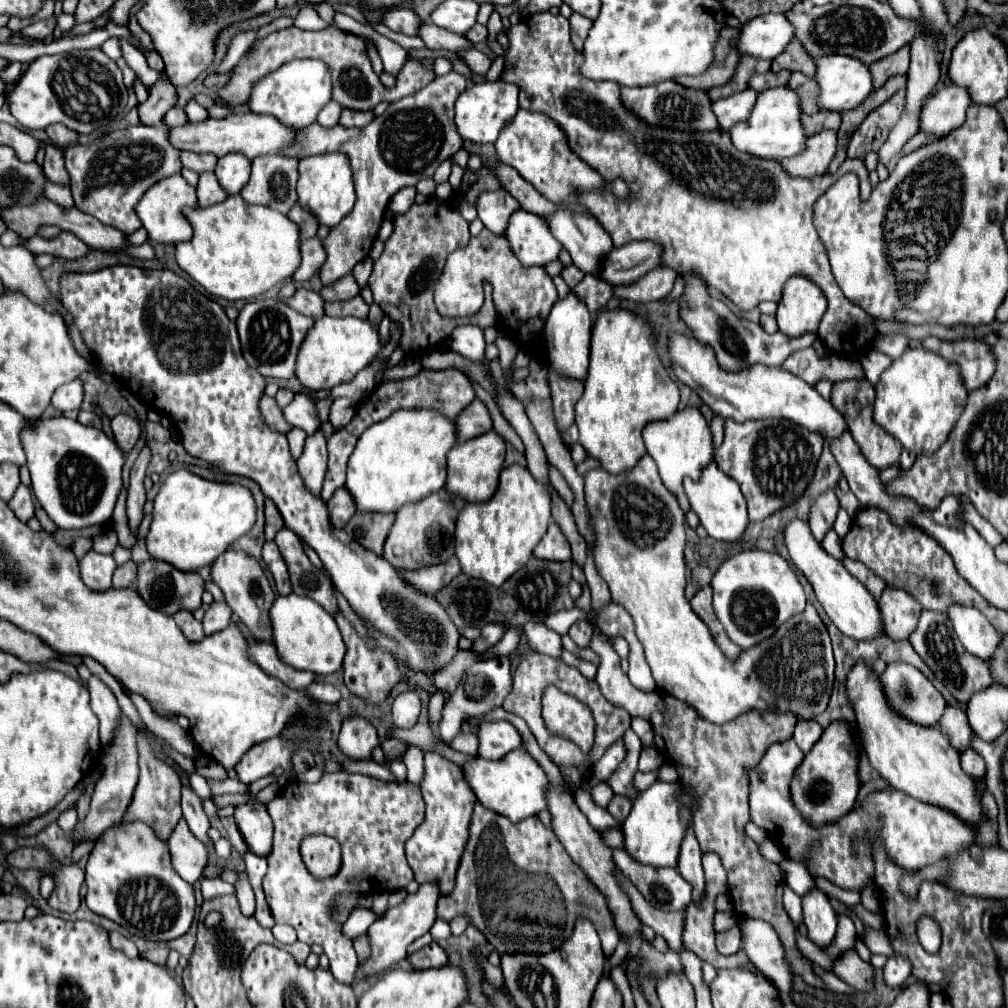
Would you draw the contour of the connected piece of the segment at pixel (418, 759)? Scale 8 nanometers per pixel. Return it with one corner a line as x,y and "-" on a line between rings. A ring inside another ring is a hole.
410,746
404,754
404,764
408,768
408,782
412,784
420,784
422,776
424,776
424,760
422,760
422,752
418,746

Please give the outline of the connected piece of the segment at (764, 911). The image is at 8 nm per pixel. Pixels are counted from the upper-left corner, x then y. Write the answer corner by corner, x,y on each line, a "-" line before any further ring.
598,630
592,638
592,650
600,656
600,668
596,682
600,692
610,704
616,704
632,718
644,718
652,724
654,740
652,748
664,754
670,760
680,780
696,790
700,806
694,816
694,832
700,842
702,852
716,852
722,858
722,864
728,872
728,896
734,906
734,912
744,918
758,918
774,926
784,950
790,972
800,976
808,986
828,990
828,986
814,972
812,964
802,956
796,946
794,924
782,908
782,892
784,882
778,864
766,862
758,854
758,844
744,834
744,824
750,820
748,816
748,770
752,770
770,744
784,742
792,738
796,716
794,714
772,714
772,712
746,712
728,724
712,724
704,718
698,718
690,706
672,696
664,696
664,692
640,692
628,676
620,668
620,658
612,650
608,638

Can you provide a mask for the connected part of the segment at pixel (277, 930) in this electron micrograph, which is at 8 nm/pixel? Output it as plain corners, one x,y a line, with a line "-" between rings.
276,924
276,926
272,928
272,934
274,934
276,940
280,940
282,944
292,944
292,942
296,942
296,932
294,932
294,928
288,926
288,924

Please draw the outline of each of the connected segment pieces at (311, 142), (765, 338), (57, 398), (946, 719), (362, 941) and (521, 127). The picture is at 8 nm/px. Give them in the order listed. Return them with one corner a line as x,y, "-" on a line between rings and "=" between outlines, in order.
448,72
434,78
432,84
420,92
392,102
386,112
374,118
366,128
322,128
320,124
310,124
296,134
292,148
284,148
284,152
280,152
282,156
296,160
302,156
342,152
350,160
356,184
356,204
352,212
336,228
332,228
324,240
326,260
318,272
324,286
332,284
340,276
350,274
352,268
368,256
372,240
376,238
382,224
386,206
400,188
416,186
418,180
430,178
444,160
464,148
454,124
454,102
466,90
466,86
468,82
462,74
=
694,272
682,274
682,276
684,276
684,294
680,296
680,318
688,324
688,328
692,330
692,334
700,342
706,342
714,348
718,364
724,370
738,372
738,370
752,366
752,364
780,366
792,352
806,348
806,346
812,346
814,340
818,338
816,332
806,332
804,336
798,336
798,338
788,338
782,332
766,334
760,324
738,318
736,314
730,312
730,308
724,302
712,298
708,294
704,280
694,276
=
72,380
64,386
58,388
58,392
52,396
52,408
56,408
58,412
70,412
70,410
78,410
82,404
82,382
80,380
=
946,706
938,728
940,728
940,732
944,732
944,736
952,744
952,748
956,748
958,752
964,752
964,748
972,748
970,746
972,728
968,724
966,712
962,712
960,708
=
356,936
352,942
354,942
354,950
356,950
356,954
358,954
358,962
364,964
364,960
370,956
370,944
368,944
368,938
=
528,110
516,112
516,116
508,124
504,124
504,132
500,132
496,140
496,154
504,164
518,170
518,174
526,182
530,182
542,196
552,202
568,200
576,194
576,190
594,190
604,186
608,186
608,190
616,196
628,196
628,186
622,180
606,184
594,168
590,168
576,156
568,148
564,132
546,114

